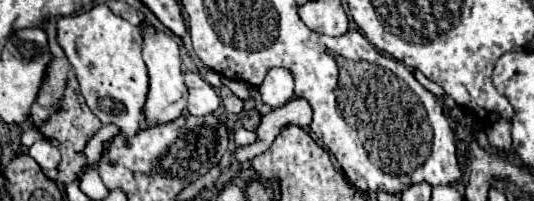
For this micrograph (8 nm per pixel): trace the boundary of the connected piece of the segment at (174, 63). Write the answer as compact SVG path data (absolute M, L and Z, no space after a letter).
M140 24L140 30L144 34L142 54L144 54L144 62L148 66L148 76L150 76L150 90L146 96L144 110L142 110L144 124L146 126L168 124L170 120L176 120L178 116L182 116L186 108L186 98L188 98L188 90L182 80L182 60L180 60L178 44L168 34L154 32L154 28L148 24Z

